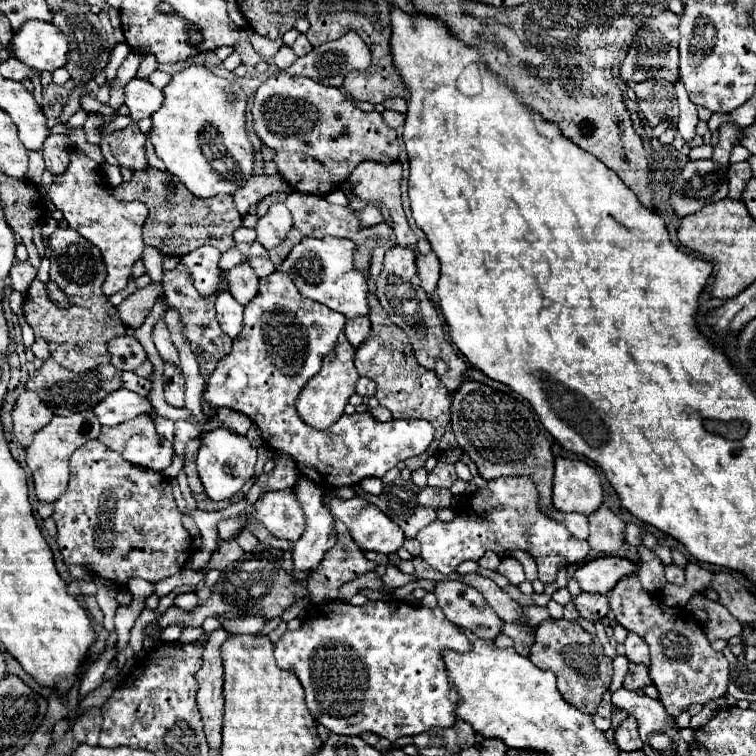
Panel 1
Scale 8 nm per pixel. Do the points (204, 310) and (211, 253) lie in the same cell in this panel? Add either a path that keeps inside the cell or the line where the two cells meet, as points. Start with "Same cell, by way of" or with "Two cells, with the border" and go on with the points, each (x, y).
Two cells, with the border (181, 263), (187, 266), (195, 289), (202, 296), (210, 296), (210, 294), (214, 294), (218, 290), (223, 271)

